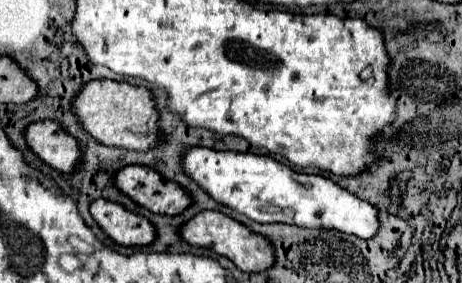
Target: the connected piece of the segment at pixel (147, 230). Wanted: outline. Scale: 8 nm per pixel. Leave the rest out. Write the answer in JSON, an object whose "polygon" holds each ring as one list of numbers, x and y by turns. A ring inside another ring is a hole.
{"polygon":[[96,199,90,205,96,223,120,245,150,245,156,239,156,227,142,215,124,209,120,203]]}

